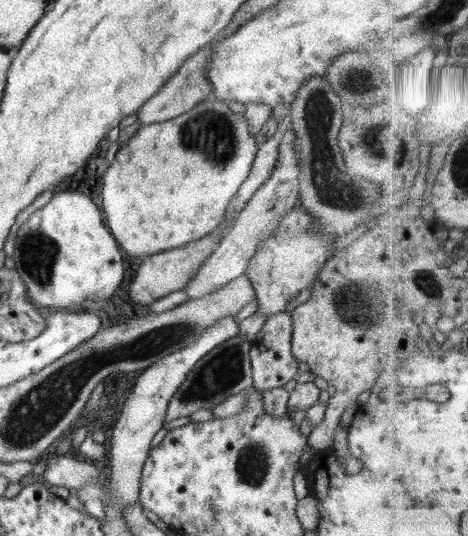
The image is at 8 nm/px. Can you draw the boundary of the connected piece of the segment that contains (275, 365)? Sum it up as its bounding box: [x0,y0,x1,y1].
[250,312,300,390]

